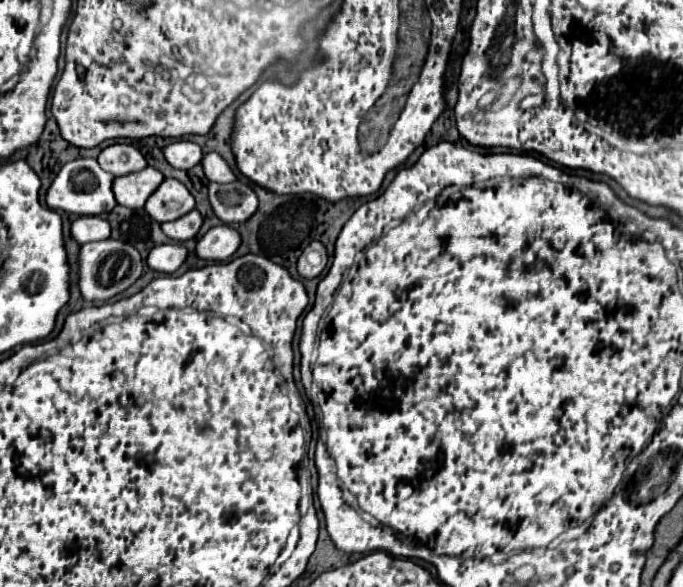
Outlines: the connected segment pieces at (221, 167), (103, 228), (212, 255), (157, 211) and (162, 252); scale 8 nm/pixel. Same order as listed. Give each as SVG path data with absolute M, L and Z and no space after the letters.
M215 151L203 155L201 165L203 165L203 173L205 173L205 177L209 181L215 181L215 183L231 183L231 181L235 181L235 175L233 175L231 167Z
M79 217L71 223L71 237L79 245L91 241L103 241L109 237L109 223L101 217Z
M229 225L211 227L195 245L195 253L207 261L225 261L229 259L241 243L241 237Z
M163 179L163 183L145 203L145 211L159 223L179 219L193 207L195 207L193 195L177 179Z
M157 245L149 251L149 257L147 257L147 265L153 269L153 271L161 271L161 273L173 273L177 271L183 261L187 257L187 249L183 245Z

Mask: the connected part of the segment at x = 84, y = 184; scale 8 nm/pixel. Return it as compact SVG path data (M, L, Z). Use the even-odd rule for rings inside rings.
M75 159L61 167L61 171L57 173L57 177L53 179L47 191L45 201L51 209L61 209L65 213L75 213L75 215L109 213L109 209L117 205L111 191L111 181L113 181L113 175L103 171L95 159Z

